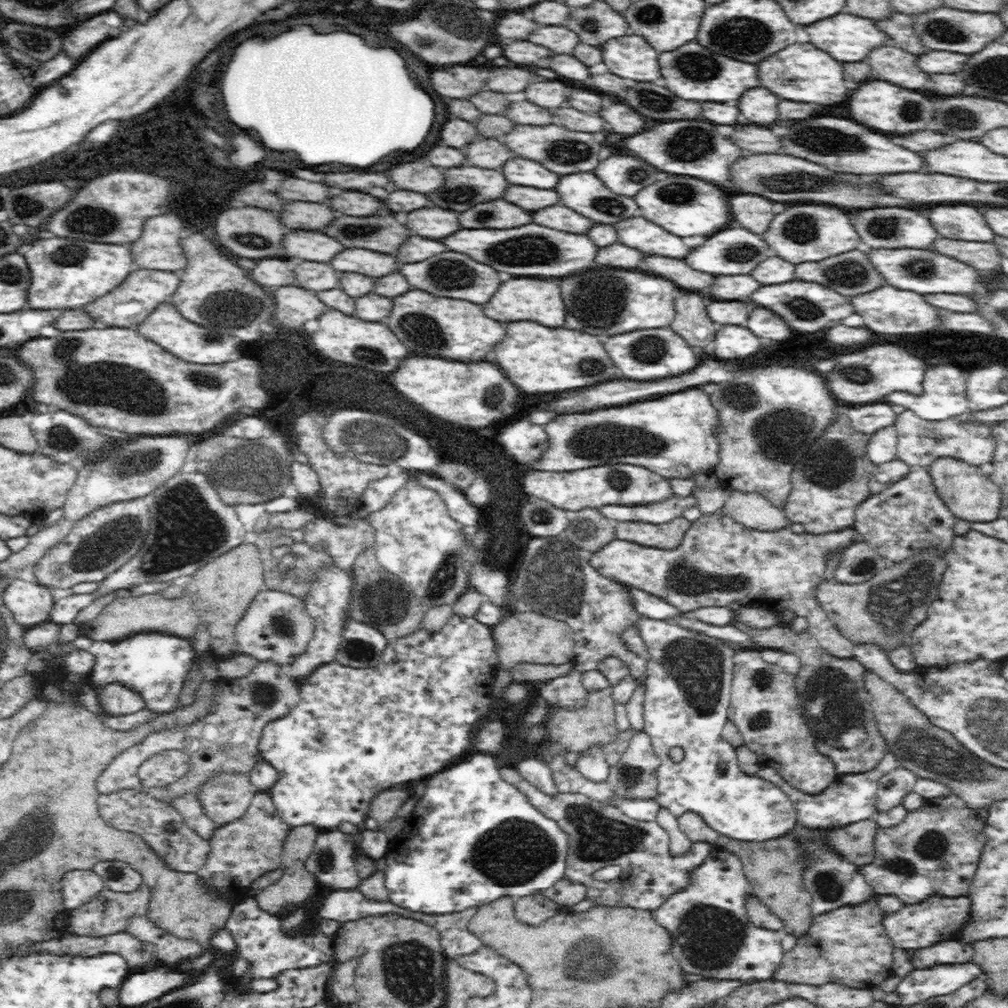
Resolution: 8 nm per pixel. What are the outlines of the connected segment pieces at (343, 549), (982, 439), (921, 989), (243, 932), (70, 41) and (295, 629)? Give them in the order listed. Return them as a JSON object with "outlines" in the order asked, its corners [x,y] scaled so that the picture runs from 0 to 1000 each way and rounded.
{"outlines":[[[[313,514],[298,522],[298,526],[302,530],[300,536],[304,540],[310,544],[315,543],[317,546],[321,546],[331,556],[331,560],[345,566],[350,565],[349,561],[359,546],[359,542],[369,543],[369,538],[371,538],[371,535],[369,535],[371,527],[363,517],[356,523],[351,524],[349,522],[335,522],[329,516],[323,516],[322,514]]],[[[904,406],[896,407],[897,409],[887,417],[886,421],[891,428],[889,452],[903,463],[911,461],[921,464],[937,452],[952,456],[965,463],[973,463],[975,460],[985,458],[988,438],[983,433],[983,427],[991,419],[968,418],[964,409],[938,417],[923,418],[915,416],[908,409],[903,409]]],[[[929,956],[929,959],[907,960],[894,970],[887,984],[881,985],[878,994],[883,998],[906,998],[915,992],[948,984],[954,977],[976,964],[971,956]]],[[[250,890],[231,898],[228,909],[225,911],[225,923],[234,936],[234,946],[250,954],[247,965],[235,971],[234,977],[239,977],[241,982],[247,980],[248,969],[246,968],[272,970],[276,964],[286,960],[308,960],[319,955],[331,955],[329,930],[317,924],[311,929],[300,929],[298,932],[285,931],[280,928],[279,913],[275,908],[258,904],[256,896]]],[[[115,12],[93,15],[86,20],[79,21],[69,34],[63,38],[63,50],[73,60],[82,59],[90,50],[93,50],[101,40],[109,38],[109,28],[117,28],[123,24],[123,18]]],[[[262,584],[250,595],[232,625],[234,642],[256,656],[268,655],[274,659],[290,659],[294,651],[302,649],[312,629],[312,614],[303,605],[302,596],[288,587]]]]}

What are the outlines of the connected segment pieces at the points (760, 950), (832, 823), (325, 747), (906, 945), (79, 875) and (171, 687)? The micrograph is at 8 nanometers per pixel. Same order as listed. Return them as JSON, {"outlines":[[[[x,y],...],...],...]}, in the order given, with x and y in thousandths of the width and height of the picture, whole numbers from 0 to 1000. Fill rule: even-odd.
{"outlines":[[[[706,838],[706,841],[708,841],[707,847],[687,865],[681,880],[670,888],[663,889],[651,904],[645,904],[645,908],[666,926],[666,945],[676,956],[679,965],[696,966],[714,972],[736,972],[740,975],[766,971],[766,966],[773,959],[779,946],[774,938],[778,926],[750,921],[744,915],[739,897],[740,891],[744,890],[746,879],[738,869],[735,853],[714,839]]],[[[881,747],[861,766],[830,769],[831,772],[823,778],[823,782],[819,782],[815,787],[811,787],[810,790],[794,786],[766,761],[756,760],[750,769],[763,774],[764,777],[768,777],[776,783],[792,806],[791,814],[803,821],[825,823],[866,812],[871,806],[869,802],[871,774],[880,766],[894,762],[893,757],[891,753],[886,752],[885,748]]],[[[449,609],[436,626],[424,626],[415,623],[405,631],[385,635],[373,661],[351,663],[338,660],[333,655],[317,660],[308,671],[304,672],[302,679],[297,681],[298,696],[282,712],[263,718],[255,738],[259,754],[269,758],[276,768],[275,775],[270,779],[270,782],[267,782],[266,786],[270,789],[271,798],[274,799],[274,805],[279,813],[288,821],[311,818],[317,823],[334,822],[339,815],[347,815],[353,819],[353,825],[357,826],[360,831],[357,836],[360,848],[371,853],[381,850],[385,844],[387,834],[380,824],[366,823],[361,817],[368,795],[375,787],[383,785],[383,783],[404,780],[407,778],[407,774],[417,774],[421,770],[438,766],[446,758],[448,752],[454,752],[460,746],[468,744],[468,740],[472,736],[470,720],[472,720],[472,716],[476,716],[484,708],[486,696],[490,692],[489,679],[482,679],[482,677],[490,677],[494,667],[493,647],[490,637],[491,635],[488,635],[487,620],[482,621],[470,612],[457,612]]],[[[920,889],[916,895],[909,896],[909,897],[896,897],[895,901],[889,905],[876,905],[876,919],[877,922],[880,923],[880,929],[884,931],[884,934],[888,938],[891,940],[896,940],[900,944],[909,943],[911,940],[919,940],[921,938],[925,938],[926,937],[935,935],[935,933],[944,933],[944,929],[949,929],[949,927],[944,927],[944,921],[948,921],[948,917],[952,917],[952,913],[956,913],[956,909],[960,909],[960,899],[963,899],[963,893],[961,893],[960,889]]],[[[91,862],[67,865],[61,873],[62,899],[66,904],[84,900],[91,890],[104,881],[101,870]]],[[[77,629],[75,635],[68,637],[52,637],[45,641],[36,641],[29,643],[32,649],[37,647],[50,648],[53,651],[65,651],[72,645],[84,645],[93,649],[97,655],[95,663],[111,663],[113,659],[113,669],[89,669],[89,675],[93,681],[106,681],[107,679],[119,678],[124,679],[138,687],[142,692],[145,702],[153,704],[153,706],[161,708],[161,706],[171,706],[177,702],[177,694],[175,690],[181,685],[181,677],[185,673],[185,669],[188,667],[188,663],[192,660],[192,645],[190,645],[190,637],[175,633],[175,631],[165,631],[165,629],[137,629],[131,633],[125,633],[121,637],[97,637],[97,635],[87,635],[87,631]],[[125,667],[125,669],[119,669]]]]}

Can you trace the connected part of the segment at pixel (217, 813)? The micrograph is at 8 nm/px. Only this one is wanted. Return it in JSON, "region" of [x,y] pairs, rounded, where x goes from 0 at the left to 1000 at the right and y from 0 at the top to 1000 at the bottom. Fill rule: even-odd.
{"region":[[[222,766],[198,778],[197,798],[215,819],[238,813],[257,784],[248,776],[246,766]]]}

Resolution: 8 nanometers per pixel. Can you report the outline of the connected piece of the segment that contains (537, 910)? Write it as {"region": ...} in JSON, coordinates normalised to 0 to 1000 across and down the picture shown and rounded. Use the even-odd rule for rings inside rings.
{"region":[[[538,884],[526,889],[510,891],[510,903],[516,915],[520,917],[536,917],[542,911],[550,909],[558,899],[540,889]]]}

